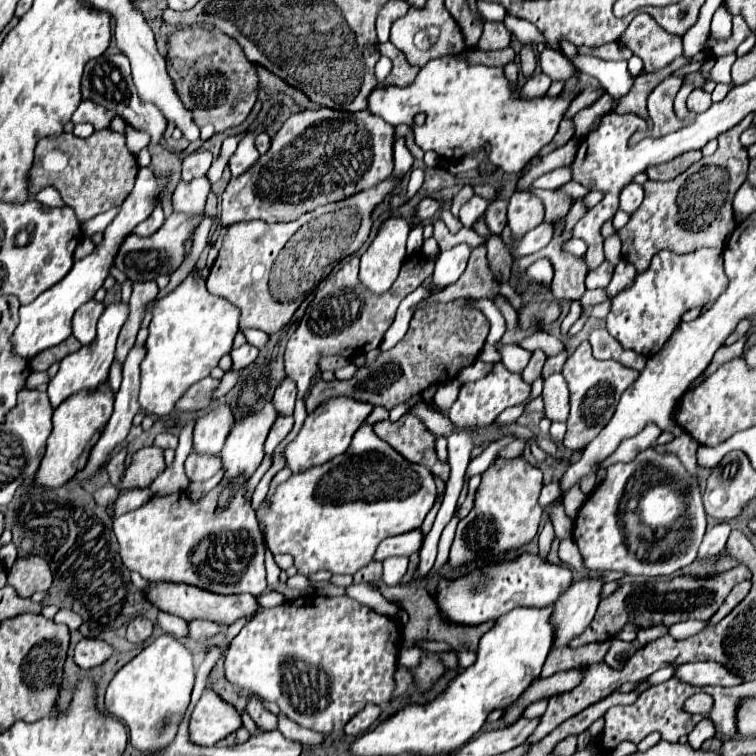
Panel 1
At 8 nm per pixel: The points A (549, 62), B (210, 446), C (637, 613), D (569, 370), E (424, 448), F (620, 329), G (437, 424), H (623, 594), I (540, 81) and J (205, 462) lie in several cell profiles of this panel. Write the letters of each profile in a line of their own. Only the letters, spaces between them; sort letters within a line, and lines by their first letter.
A
B
C H
D
E
F
G
I
J

